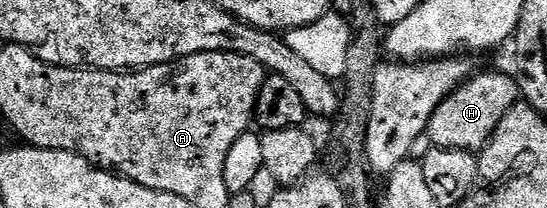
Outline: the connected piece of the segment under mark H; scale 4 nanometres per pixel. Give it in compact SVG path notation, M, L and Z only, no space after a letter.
M479 74L468 77L462 86L453 93L433 112L427 125L427 133L431 145L445 150L482 151L491 141L497 124L501 124L510 110L520 101L519 84L514 77L507 74Z

